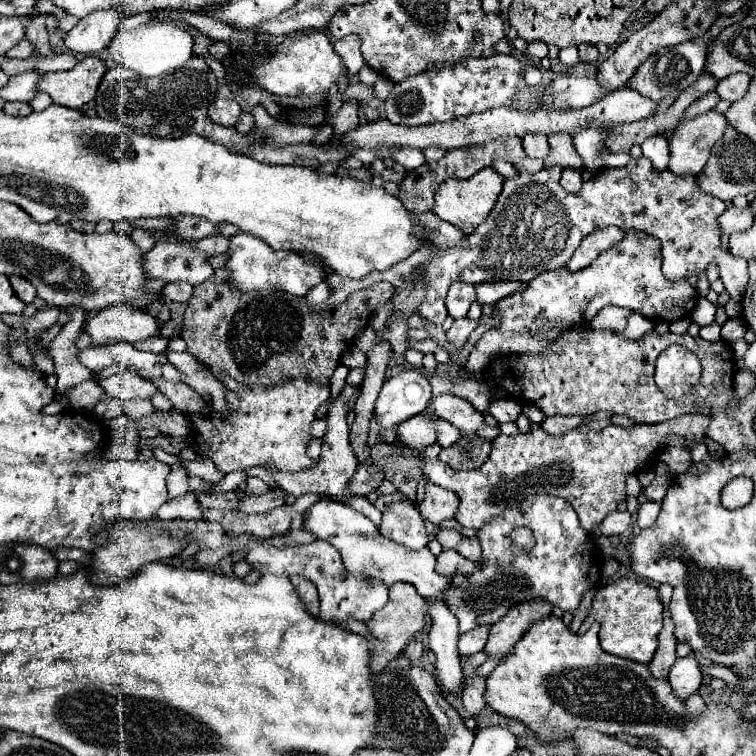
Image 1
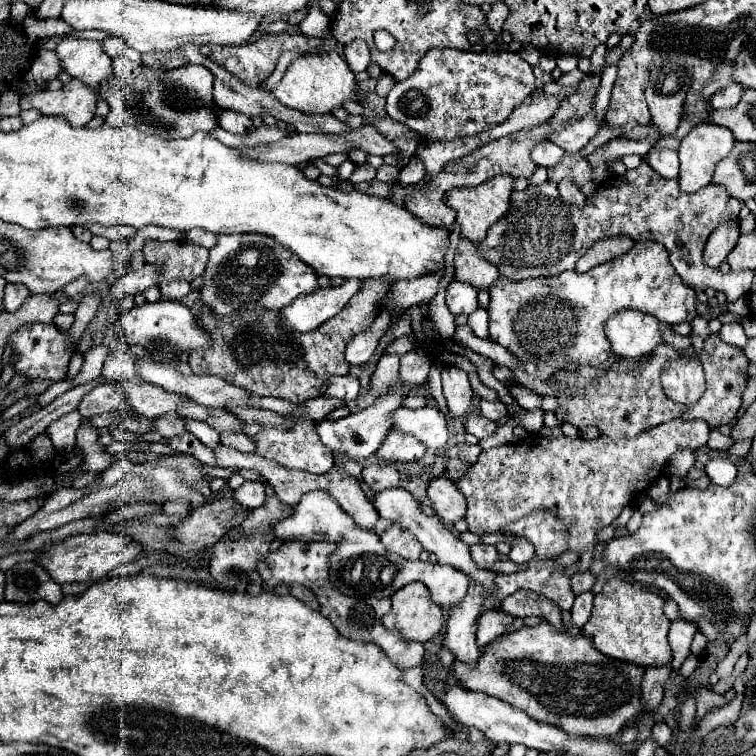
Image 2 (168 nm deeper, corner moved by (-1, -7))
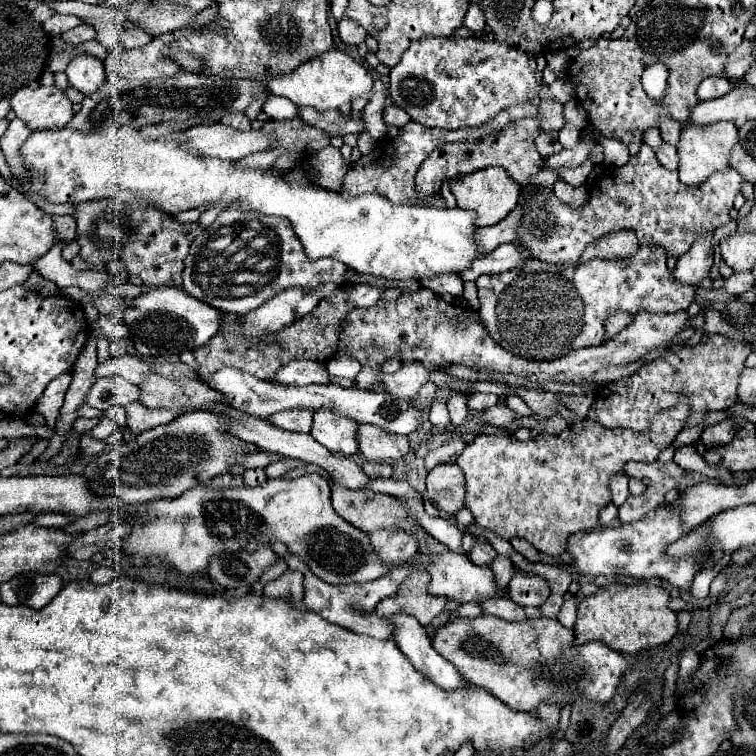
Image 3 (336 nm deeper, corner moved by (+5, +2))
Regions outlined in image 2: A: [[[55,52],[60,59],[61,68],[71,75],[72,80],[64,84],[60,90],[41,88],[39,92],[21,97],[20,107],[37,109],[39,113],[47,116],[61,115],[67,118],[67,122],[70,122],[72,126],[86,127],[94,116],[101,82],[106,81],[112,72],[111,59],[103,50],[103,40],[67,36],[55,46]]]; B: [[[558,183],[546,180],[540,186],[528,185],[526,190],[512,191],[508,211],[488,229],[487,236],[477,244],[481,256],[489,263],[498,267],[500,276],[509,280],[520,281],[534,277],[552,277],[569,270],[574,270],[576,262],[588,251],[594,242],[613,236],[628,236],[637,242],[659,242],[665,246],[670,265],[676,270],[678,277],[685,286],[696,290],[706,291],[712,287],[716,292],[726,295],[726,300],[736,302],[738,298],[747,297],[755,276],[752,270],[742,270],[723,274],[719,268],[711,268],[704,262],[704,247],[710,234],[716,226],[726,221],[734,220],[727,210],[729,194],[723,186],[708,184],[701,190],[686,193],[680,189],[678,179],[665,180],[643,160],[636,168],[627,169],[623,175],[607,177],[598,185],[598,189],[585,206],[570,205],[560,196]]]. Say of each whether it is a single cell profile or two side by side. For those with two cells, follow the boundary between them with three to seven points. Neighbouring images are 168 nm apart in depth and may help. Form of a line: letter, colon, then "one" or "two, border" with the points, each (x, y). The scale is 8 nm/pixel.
A: two, border (72, 78), (77, 77), (97, 90)
B: one

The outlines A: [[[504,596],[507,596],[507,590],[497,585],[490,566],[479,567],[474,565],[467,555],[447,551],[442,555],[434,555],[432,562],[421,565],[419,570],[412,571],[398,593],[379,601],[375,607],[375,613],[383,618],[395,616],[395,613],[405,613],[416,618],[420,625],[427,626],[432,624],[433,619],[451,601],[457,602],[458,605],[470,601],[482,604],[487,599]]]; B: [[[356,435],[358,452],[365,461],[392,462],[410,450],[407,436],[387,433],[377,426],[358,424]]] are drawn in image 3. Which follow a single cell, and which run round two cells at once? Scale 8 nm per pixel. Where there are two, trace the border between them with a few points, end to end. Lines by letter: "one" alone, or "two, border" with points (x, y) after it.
A: two, border (421, 569), (424, 569), (430, 575), (426, 589), (434, 595), (443, 595), (450, 601)
B: one

